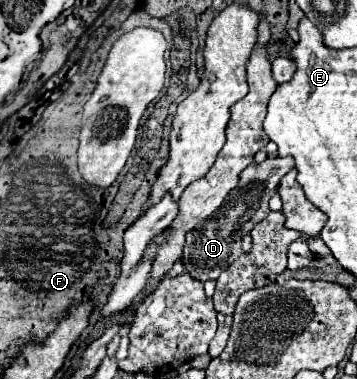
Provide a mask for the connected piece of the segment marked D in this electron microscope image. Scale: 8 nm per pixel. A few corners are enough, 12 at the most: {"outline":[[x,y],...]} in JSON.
{"outline":[[268,156],[196,232],[182,264],[216,280],[242,256],[240,240],[268,212],[292,158]]}

